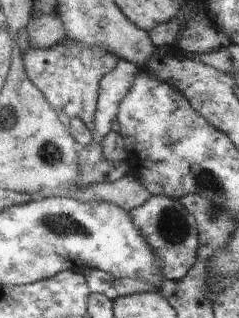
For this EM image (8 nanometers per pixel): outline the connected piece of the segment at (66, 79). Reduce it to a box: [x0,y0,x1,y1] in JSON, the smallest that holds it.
[23,39,120,128]

